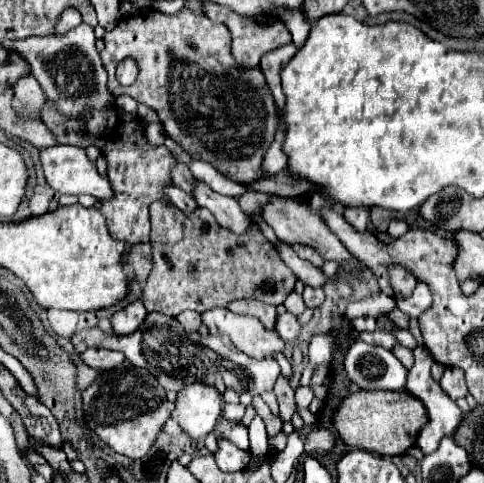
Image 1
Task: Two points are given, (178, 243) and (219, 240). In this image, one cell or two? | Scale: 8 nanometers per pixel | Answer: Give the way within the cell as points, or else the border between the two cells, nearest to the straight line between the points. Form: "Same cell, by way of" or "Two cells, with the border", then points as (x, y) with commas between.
Same cell, by way of (200, 255)

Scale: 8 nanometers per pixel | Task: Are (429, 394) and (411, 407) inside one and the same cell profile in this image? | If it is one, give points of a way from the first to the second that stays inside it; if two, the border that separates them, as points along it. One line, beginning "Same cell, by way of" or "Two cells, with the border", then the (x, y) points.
Two cells, with the border (405, 390), (412, 396), (419, 398), (428, 411), (428, 424), (418, 434), (416, 445)

